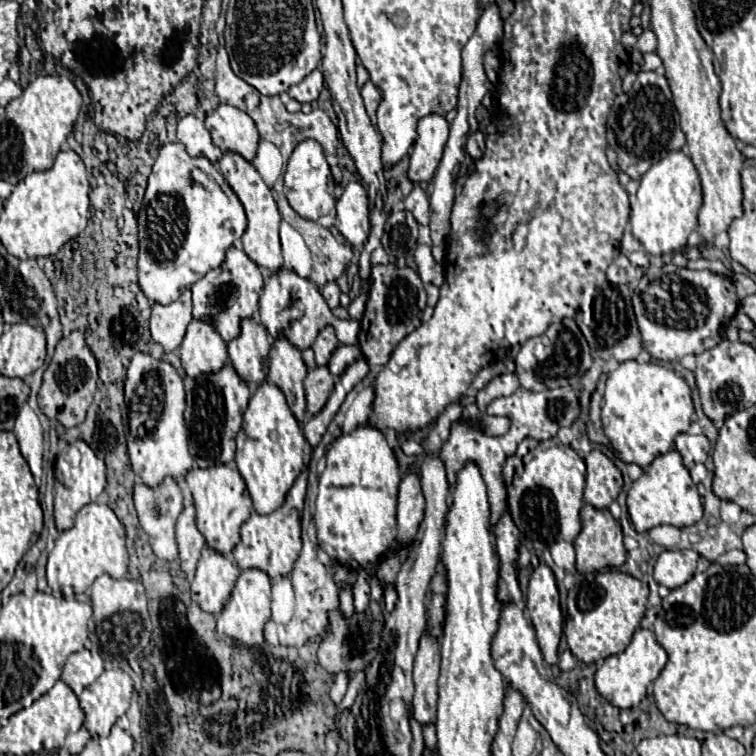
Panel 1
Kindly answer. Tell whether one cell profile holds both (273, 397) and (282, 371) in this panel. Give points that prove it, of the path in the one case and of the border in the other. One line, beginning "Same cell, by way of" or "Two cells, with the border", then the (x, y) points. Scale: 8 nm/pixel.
Two cells, with the border (266, 380), (277, 385), (280, 391), (284, 393), (290, 411), (292, 411), (294, 417), (299, 422)

